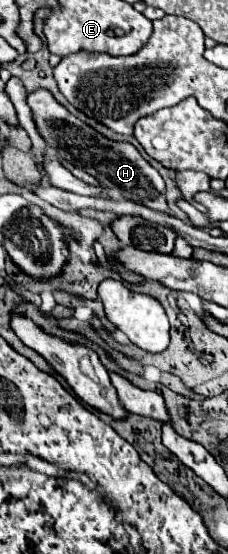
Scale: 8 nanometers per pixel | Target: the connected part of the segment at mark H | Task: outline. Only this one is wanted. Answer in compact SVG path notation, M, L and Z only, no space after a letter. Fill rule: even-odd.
M36 90L28 94L28 104L34 112L34 122L42 138L50 148L58 152L64 160L74 164L76 168L86 170L92 174L100 184L104 184L112 194L120 194L118 198L142 204L146 208L152 208L156 212L168 214L168 202L166 202L166 186L162 176L140 156L140 152L128 144L128 142L112 142L92 130L88 124L72 116L64 106L60 106L54 96L48 90Z

